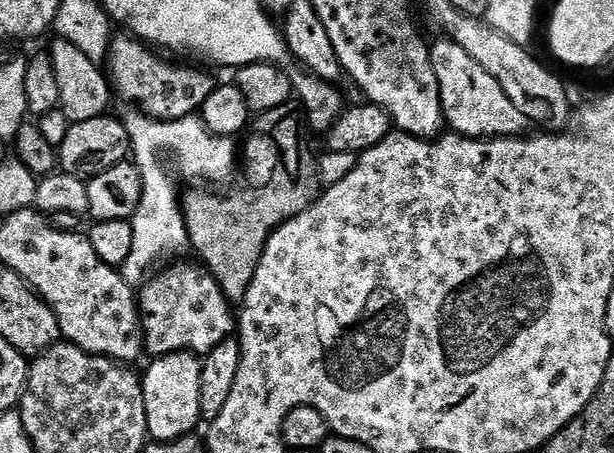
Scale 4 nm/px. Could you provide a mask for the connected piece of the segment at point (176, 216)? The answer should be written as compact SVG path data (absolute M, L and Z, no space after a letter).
M134 108L126 112L128 114L122 115L121 121L126 124L131 137L133 165L139 169L143 191L141 192L141 204L137 208L135 217L130 219L133 228L133 248L129 252L129 260L125 260L121 268L121 273L131 287L139 288L147 281L152 271L160 265L158 262L162 258L167 258L170 254L179 254L183 249L186 251L189 246L181 205L181 190L175 187L174 180L167 175L167 154L179 165L180 172L187 178L204 178L207 182L227 182L231 178L231 173L237 170L237 142L235 138L222 138L208 132L207 125L199 116L180 118L178 122L163 122L160 118L151 118Z

